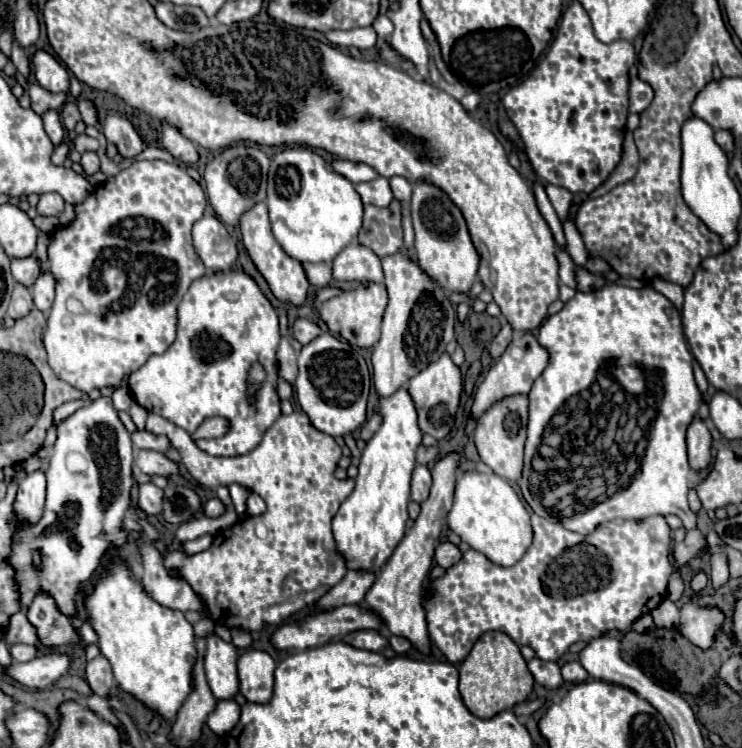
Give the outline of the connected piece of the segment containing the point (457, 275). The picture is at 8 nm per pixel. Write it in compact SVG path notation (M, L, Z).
M412 181L412 223L414 223L414 249L420 267L444 285L444 289L466 293L476 281L478 273L478 253L470 241L468 227L462 211L454 201L430 181Z

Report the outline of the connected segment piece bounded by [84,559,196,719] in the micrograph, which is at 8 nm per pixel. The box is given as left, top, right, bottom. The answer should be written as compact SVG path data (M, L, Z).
M122 559L104 567L98 583L84 597L84 609L98 635L100 653L114 669L118 687L144 701L166 719L174 719L192 691L190 671L196 661L194 631L184 619L184 613L156 603Z

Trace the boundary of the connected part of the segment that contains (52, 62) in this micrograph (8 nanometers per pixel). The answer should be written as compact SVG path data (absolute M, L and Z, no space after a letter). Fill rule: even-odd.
M38 49L32 57L32 63L34 63L34 71L36 71L36 83L42 89L46 89L50 93L68 91L68 87L70 87L68 71L50 53L46 53L44 49Z

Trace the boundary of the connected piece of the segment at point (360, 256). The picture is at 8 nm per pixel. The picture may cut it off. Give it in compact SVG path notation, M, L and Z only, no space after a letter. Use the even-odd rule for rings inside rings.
M358 241L350 243L332 263L334 269L334 279L338 281L376 281L382 283L384 273L380 267L380 257L360 245Z

